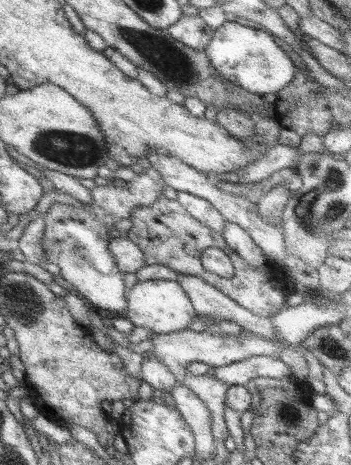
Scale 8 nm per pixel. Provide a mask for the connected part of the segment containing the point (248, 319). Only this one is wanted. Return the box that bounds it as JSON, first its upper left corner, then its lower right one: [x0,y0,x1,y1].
[177,274,273,338]

